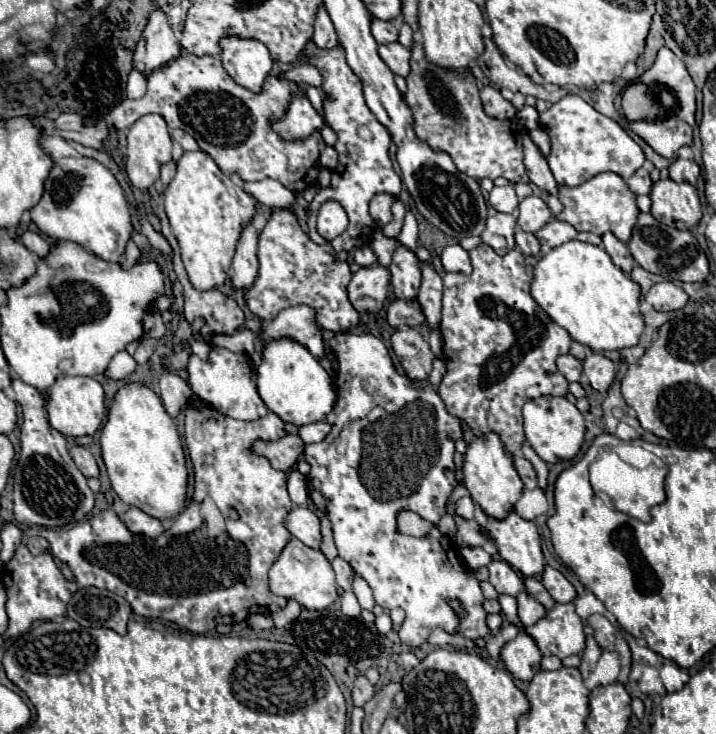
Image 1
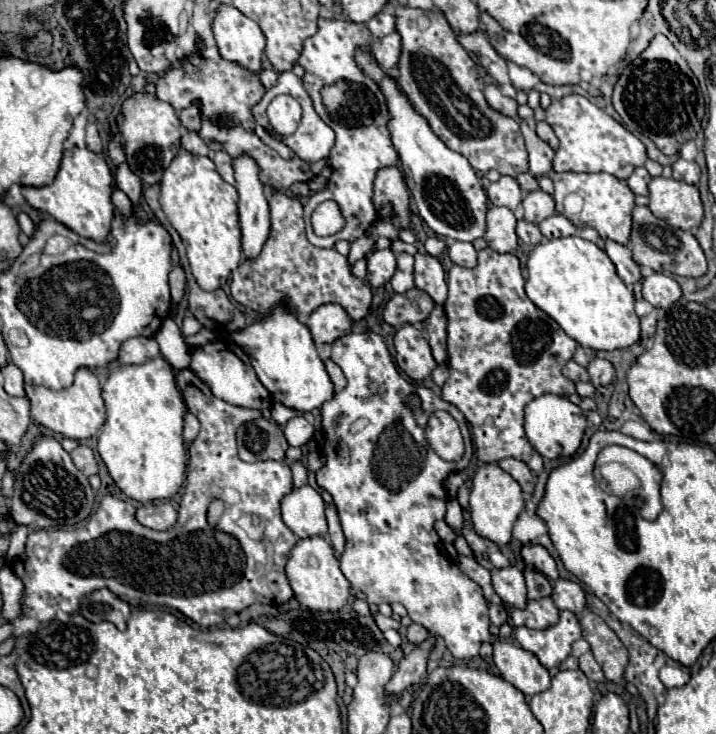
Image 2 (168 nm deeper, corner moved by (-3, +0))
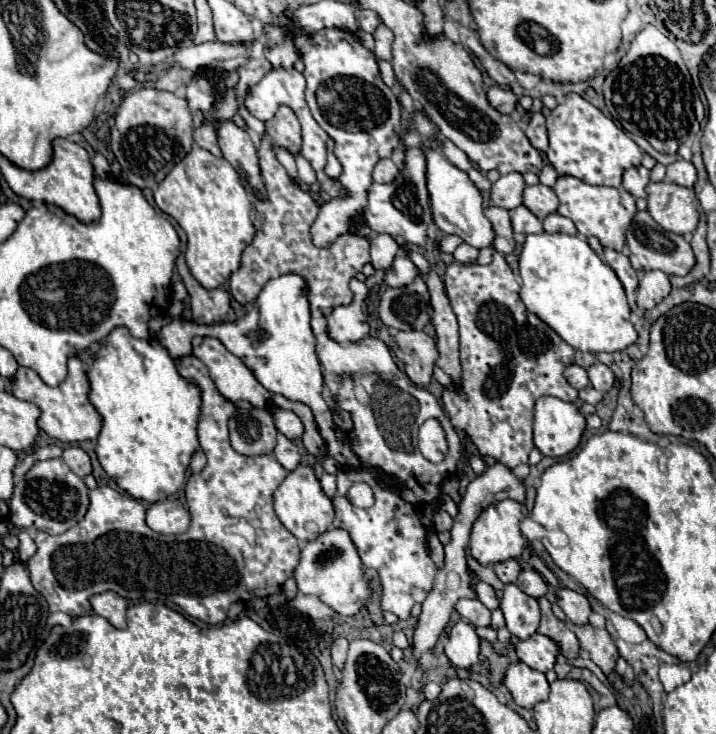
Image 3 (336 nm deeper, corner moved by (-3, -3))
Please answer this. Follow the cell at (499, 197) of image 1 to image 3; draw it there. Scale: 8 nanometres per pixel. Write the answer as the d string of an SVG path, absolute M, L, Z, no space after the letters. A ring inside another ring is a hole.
M507 173L491 187L491 201L503 209L515 209L523 203L523 175Z

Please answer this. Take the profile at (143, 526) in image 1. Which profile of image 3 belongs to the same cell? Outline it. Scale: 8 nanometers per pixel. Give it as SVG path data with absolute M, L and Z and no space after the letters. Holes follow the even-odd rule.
M167 499L161 503L149 505L145 521L155 533L161 533L161 535L185 533L189 527L189 513L179 501Z

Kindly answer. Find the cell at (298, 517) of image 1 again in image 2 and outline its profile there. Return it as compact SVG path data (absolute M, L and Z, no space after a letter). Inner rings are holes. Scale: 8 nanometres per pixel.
M305 484L301 488L293 488L281 500L281 514L283 522L299 536L327 536L327 522L325 522L325 502L321 494Z

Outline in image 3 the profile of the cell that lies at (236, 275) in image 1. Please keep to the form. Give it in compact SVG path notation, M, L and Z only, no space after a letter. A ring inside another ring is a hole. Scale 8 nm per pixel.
M225 121L225 123L219 123L217 135L219 135L219 147L223 151L223 157L231 163L231 167L243 179L251 179L251 187L255 187L255 191L263 195L263 177L259 175L259 157L249 133L239 129L235 123Z

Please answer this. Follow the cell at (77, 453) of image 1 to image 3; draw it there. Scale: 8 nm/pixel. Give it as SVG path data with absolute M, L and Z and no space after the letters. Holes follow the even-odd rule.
M67 445L63 451L63 461L71 467L73 473L77 473L79 477L87 477L91 475L91 461L89 455L77 447L77 445Z

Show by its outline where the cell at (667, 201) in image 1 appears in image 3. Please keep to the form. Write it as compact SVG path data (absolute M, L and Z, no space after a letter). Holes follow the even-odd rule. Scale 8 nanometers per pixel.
M649 183L647 185L647 211L665 231L689 237L699 223L697 195L693 189L675 183Z

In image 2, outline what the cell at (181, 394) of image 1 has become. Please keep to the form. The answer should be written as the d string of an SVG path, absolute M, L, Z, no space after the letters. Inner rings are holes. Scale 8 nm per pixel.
M187 412L185 414L185 434L183 434L185 442L191 444L197 438L197 434L199 434L199 420L191 412Z

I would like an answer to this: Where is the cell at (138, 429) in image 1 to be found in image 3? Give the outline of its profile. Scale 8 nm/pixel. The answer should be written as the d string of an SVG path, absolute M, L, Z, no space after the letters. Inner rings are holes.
M119 327L119 329L113 329L111 335L105 339L105 343L101 343L99 347L99 353L93 361L93 365L89 367L87 371L89 375L89 383L91 383L91 393L89 393L89 399L91 403L95 405L95 409L103 415L103 429L99 433L99 439L97 439L97 447L95 447L95 453L99 457L99 463L101 467L105 469L105 473L123 489L127 491L131 497L139 499L139 501L147 501L147 503L157 503L159 499L165 499L173 493L177 493L177 489L185 483L185 471L189 467L189 461L191 461L191 455L193 451L199 447L199 441L197 441L197 421L199 421L199 389L195 385L191 385L189 381L185 381L177 369L175 369L175 361L169 357L169 353L159 345L157 337L151 337L151 339L135 339L129 335L129 331L125 327Z

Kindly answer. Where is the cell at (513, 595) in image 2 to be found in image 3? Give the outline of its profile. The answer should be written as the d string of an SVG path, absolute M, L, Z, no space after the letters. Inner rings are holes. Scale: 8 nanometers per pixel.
M515 583L505 585L501 611L505 615L507 629L519 639L531 637L539 627L539 615L541 613L539 613L537 599L519 591L519 587Z

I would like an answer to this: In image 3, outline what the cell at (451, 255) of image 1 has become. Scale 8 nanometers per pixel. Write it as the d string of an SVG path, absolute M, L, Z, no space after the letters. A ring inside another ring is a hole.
M461 243L461 245L455 249L453 257L455 257L455 261L459 261L459 263L475 263L477 257L479 257L479 249L475 249L475 247L467 245L467 243Z

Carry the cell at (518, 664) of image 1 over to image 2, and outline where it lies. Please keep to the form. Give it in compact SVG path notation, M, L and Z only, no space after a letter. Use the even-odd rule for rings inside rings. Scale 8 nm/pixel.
M493 642L493 660L503 680L513 684L525 696L539 694L549 688L549 672L531 656L531 652L511 642Z

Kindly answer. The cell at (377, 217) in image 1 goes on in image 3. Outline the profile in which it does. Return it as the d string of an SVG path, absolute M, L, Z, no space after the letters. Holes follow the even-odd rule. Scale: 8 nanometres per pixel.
M381 159L373 169L375 183L393 183L397 175L399 175L399 169L391 159Z

